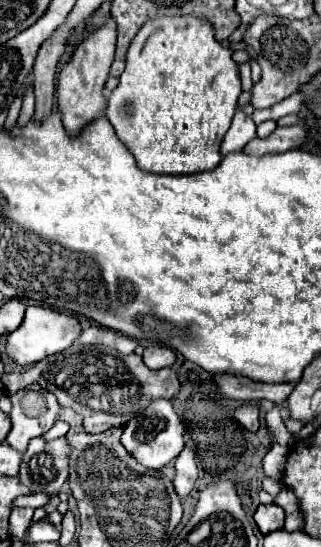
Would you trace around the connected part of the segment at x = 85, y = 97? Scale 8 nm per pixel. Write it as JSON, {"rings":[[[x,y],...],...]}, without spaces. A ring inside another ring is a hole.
{"rings":[[[109,17],[99,29],[95,29],[89,37],[85,37],[75,47],[71,59],[61,67],[61,73],[57,79],[57,105],[63,115],[63,125],[71,135],[77,135],[81,127],[87,125],[87,121],[93,121],[95,117],[99,117],[99,113],[105,107],[105,99],[101,91],[109,77],[109,67],[113,63],[115,39],[117,39],[115,19]]]}

